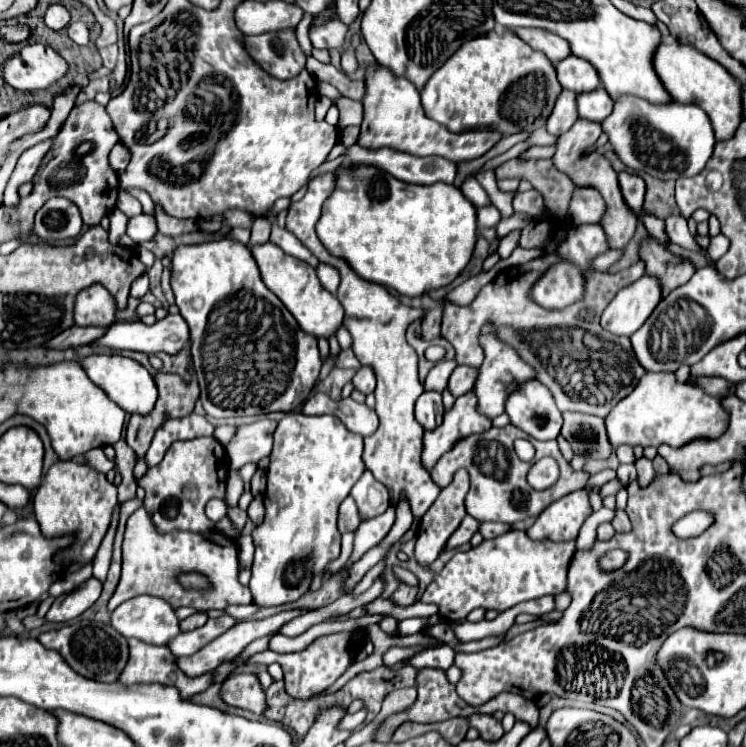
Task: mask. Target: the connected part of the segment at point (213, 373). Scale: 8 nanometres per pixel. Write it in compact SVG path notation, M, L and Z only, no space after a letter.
M228 238L180 246L172 258L172 290L180 314L190 326L192 362L200 384L200 400L208 416L232 418L292 412L306 402L322 368L316 338L302 332L278 296L266 288L248 246Z

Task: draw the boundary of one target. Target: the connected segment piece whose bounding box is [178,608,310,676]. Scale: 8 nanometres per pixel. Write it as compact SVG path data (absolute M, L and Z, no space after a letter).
M310 608L284 610L284 612L280 612L280 614L274 614L274 616L266 618L266 620L246 620L246 622L238 622L238 624L232 626L228 632L224 632L222 636L218 636L216 640L212 640L210 644L206 644L200 652L196 652L196 654L192 654L192 656L180 656L180 658L178 658L178 666L180 666L182 672L188 674L188 676L200 676L200 674L204 674L204 672L210 672L210 670L218 668L222 662L234 660L250 642L254 642L254 640L258 640L258 638L264 638L264 636L276 634L286 622L290 622L290 620L302 616L302 614L306 614L306 612L310 612Z

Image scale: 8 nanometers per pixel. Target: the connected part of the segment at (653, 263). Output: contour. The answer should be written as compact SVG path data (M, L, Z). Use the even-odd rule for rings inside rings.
M650 238L640 248L640 256L646 262L646 274L656 276L662 284L662 298L668 296L674 288L686 284L692 274L694 266L688 260L682 260L668 252L666 246L660 246L654 238Z

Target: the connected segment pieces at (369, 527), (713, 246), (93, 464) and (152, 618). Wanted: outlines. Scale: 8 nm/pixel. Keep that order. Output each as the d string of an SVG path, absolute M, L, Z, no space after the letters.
M390 504L384 514L360 522L360 526L358 526L358 530L356 530L354 552L352 552L350 560L348 560L348 564L350 564L352 560L360 560L360 556L362 556L366 550L370 550L370 548L376 546L378 542L382 542L384 536L390 532L392 524L394 524L394 518L396 518L396 506Z
M720 233L714 237L710 237L710 244L707 252L712 260L716 262L728 251L729 246L730 241L728 238Z
M94 448L94 450L88 450L86 454L84 454L84 458L86 458L86 464L90 466L90 468L94 468L94 470L98 470L98 472L110 472L112 468L114 468L114 462L110 462L108 458L106 458L106 454L104 454L104 450L102 448Z
M136 596L134 600L126 600L126 604L120 604L112 612L112 626L126 638L146 640L150 644L166 644L182 632L180 622L178 622L174 610L170 608L170 604L166 604L164 600L158 600L154 596Z

